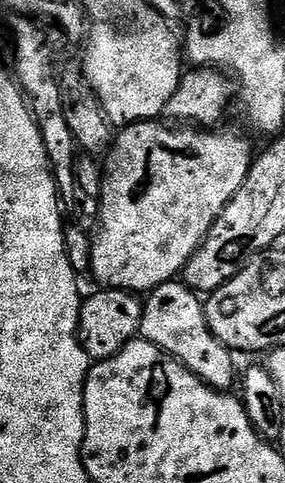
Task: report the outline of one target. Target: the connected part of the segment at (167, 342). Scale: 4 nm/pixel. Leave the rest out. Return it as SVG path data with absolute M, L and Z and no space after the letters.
M179 279L167 280L162 286L147 293L143 306L140 327L140 336L143 339L149 340L172 359L189 368L210 388L228 390L237 383L238 368L236 372L236 364L232 361L234 353L231 348L218 342L218 338L214 338L206 322L205 301L197 293L186 287Z

